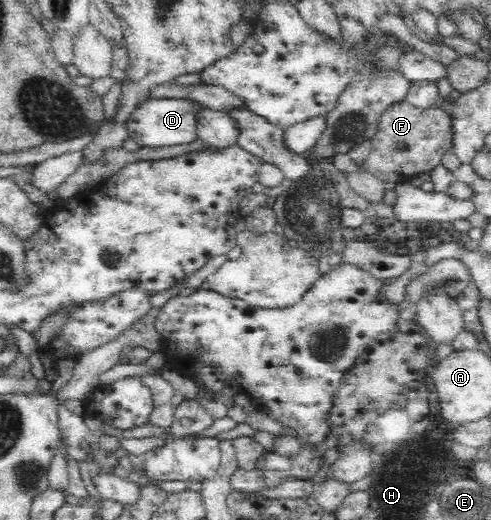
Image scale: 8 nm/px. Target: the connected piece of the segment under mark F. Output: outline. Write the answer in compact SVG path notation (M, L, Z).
M399 101L387 107L377 119L377 132L370 138L372 151L365 160L359 164L369 173L377 176L380 180L391 181L395 173L405 176L407 179L415 177L419 173L430 172L441 164L441 157L447 150L453 149L454 132L452 128L452 115L443 111L441 107L425 107L419 109L408 101Z

